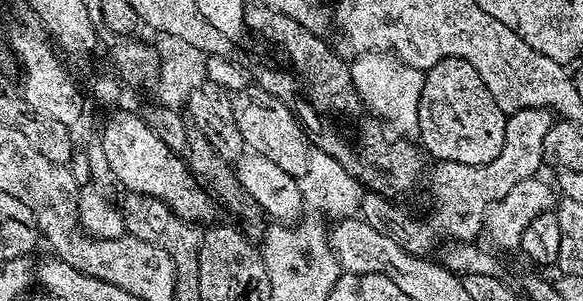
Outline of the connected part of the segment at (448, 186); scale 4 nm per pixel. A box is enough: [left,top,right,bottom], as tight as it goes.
[360,107,555,257]

